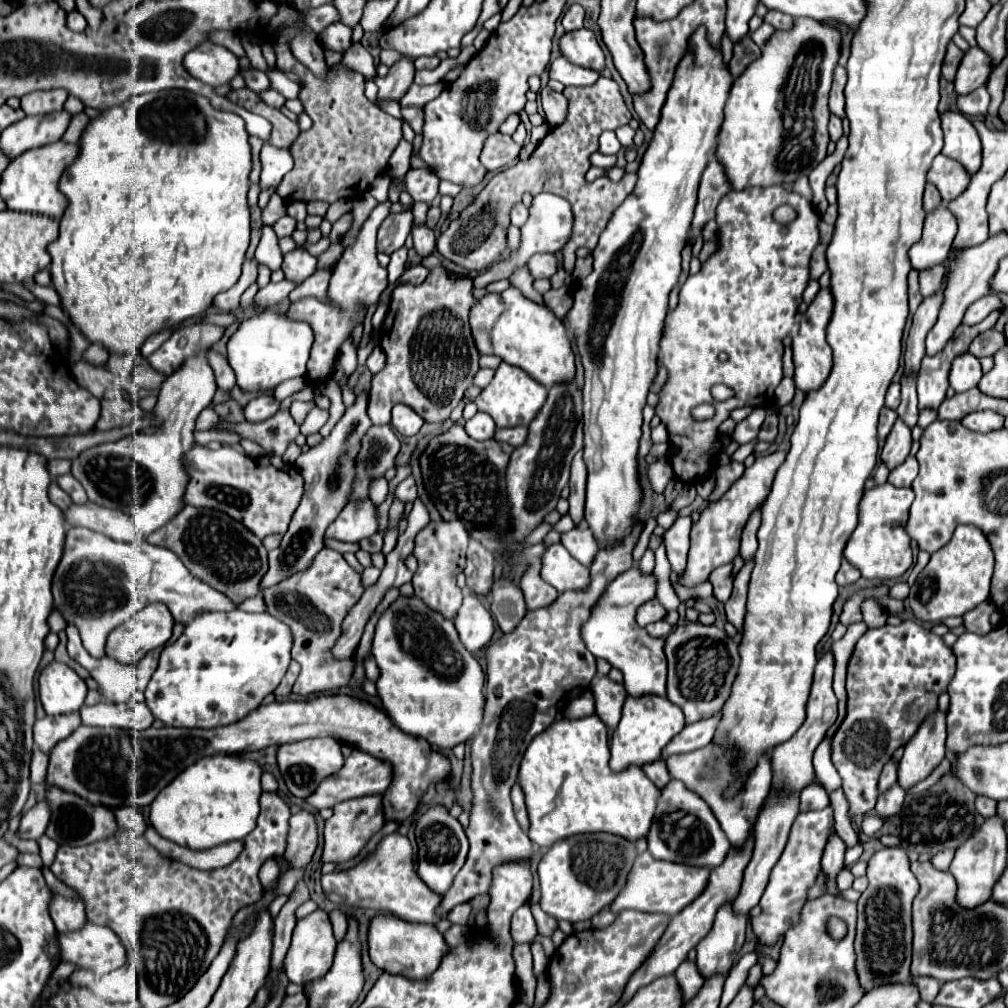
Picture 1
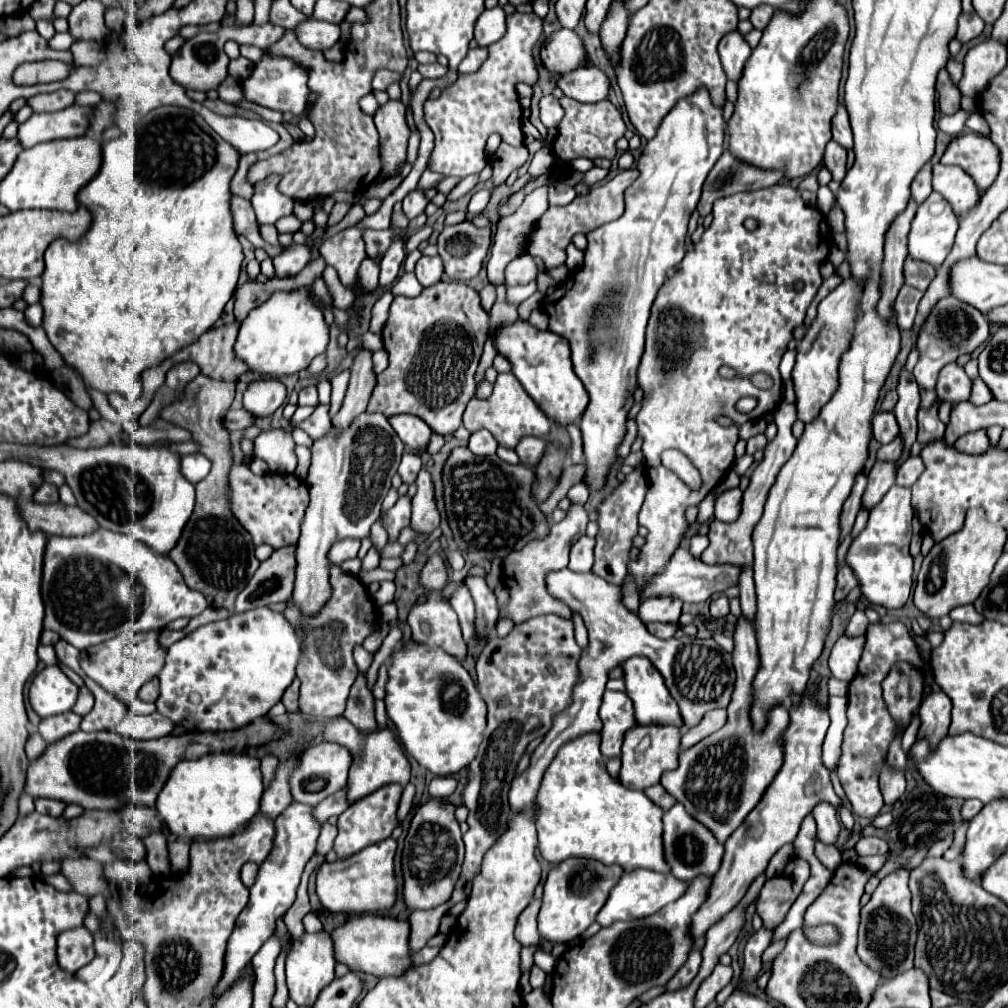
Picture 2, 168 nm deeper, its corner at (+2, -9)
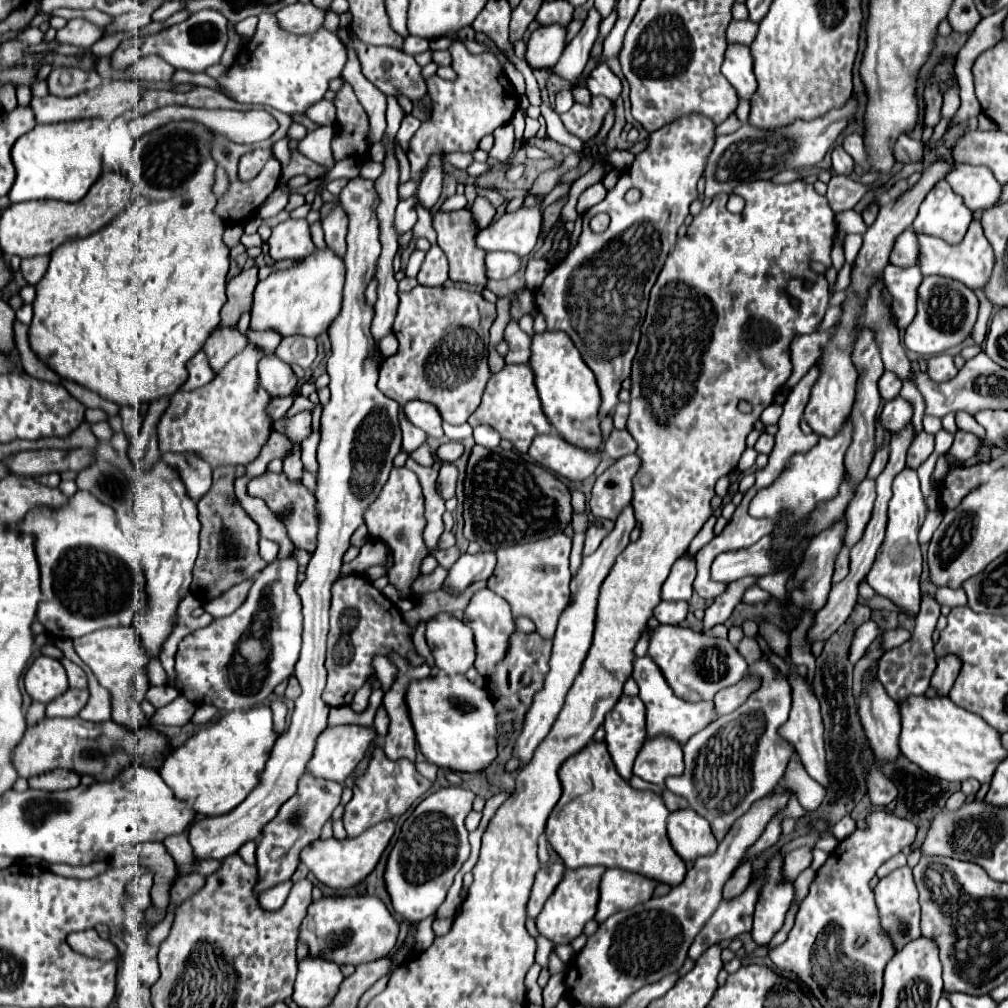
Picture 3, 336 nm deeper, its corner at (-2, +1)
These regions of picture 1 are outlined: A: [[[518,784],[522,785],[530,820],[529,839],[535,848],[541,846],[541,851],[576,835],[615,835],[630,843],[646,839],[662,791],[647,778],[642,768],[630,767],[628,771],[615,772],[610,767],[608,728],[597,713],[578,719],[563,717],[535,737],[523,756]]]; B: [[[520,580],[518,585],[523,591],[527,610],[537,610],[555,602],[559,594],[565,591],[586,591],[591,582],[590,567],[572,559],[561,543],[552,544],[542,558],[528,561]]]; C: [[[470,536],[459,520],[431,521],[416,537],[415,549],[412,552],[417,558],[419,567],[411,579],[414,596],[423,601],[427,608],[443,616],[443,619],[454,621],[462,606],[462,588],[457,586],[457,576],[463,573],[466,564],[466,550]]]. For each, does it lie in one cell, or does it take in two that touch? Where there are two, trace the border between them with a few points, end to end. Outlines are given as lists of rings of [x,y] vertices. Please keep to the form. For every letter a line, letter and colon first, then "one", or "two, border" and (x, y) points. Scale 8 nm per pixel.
A: one
B: two, border (542, 558), (539, 574), (559, 593)
C: one

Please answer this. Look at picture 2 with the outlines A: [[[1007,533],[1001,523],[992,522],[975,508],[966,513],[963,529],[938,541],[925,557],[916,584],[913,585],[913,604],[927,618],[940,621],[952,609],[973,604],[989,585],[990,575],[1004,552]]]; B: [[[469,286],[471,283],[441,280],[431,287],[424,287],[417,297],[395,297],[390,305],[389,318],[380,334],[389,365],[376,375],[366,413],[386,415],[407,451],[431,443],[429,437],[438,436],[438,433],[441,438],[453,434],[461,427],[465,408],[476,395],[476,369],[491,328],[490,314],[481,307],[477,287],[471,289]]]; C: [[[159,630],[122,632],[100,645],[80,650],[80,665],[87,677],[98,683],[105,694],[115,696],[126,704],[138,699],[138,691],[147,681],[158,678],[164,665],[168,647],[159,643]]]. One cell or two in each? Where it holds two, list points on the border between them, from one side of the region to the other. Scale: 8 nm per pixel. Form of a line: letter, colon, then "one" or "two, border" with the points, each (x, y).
A: one
B: two, border (388, 417), (399, 413), (415, 414), (434, 434)
C: one

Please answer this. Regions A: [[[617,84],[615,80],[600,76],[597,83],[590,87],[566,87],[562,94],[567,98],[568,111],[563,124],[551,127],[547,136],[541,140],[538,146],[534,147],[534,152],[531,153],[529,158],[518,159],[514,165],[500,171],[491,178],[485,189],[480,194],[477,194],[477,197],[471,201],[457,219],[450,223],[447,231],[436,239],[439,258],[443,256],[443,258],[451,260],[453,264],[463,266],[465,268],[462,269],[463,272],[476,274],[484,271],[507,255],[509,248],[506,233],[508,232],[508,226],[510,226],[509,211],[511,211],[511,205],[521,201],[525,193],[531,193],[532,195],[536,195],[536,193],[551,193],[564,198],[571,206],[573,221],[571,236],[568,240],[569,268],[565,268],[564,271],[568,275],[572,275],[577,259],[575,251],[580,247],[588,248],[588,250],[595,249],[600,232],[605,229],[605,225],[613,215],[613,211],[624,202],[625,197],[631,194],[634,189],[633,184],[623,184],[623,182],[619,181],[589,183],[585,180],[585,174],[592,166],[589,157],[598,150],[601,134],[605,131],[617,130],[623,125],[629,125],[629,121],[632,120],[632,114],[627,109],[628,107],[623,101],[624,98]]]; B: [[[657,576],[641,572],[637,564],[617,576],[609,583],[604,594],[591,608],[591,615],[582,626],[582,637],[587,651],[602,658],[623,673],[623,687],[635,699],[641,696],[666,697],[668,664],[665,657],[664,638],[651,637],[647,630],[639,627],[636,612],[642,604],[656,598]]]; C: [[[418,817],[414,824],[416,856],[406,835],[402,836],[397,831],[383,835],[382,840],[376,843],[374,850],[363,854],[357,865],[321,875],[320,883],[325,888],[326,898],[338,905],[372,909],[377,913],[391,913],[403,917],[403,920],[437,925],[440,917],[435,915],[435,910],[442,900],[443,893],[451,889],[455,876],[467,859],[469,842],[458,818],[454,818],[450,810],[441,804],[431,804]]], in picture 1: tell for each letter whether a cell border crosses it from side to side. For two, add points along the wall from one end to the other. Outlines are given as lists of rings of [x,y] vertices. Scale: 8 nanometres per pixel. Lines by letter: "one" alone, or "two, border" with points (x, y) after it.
A: one
B: one
C: two, border (415, 856), (414, 868), (418, 877), (433, 891), (441, 895)

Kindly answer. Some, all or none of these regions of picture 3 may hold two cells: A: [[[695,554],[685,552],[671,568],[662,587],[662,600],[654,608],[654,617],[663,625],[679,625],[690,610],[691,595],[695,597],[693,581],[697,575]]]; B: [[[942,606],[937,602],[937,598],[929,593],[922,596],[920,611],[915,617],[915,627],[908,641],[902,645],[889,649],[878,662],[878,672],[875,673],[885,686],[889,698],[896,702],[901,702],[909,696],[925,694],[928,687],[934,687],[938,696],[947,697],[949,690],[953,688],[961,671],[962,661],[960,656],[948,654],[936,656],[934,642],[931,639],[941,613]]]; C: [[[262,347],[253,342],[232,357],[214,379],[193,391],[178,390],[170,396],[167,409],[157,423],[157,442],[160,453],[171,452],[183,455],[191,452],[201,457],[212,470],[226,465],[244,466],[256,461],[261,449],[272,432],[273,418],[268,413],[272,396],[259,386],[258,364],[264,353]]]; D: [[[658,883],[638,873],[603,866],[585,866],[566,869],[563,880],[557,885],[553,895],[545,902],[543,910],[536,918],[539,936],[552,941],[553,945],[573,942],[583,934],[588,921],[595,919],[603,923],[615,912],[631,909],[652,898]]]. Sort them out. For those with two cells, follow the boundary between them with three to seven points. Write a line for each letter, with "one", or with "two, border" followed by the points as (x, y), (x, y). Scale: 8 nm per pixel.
A: two, border (662, 600), (684, 600), (689, 603)
B: two, border (936, 656), (935, 668), (930, 676), (930, 686)
C: one
D: two, border (606, 868), (598, 883), (598, 900), (594, 918)

